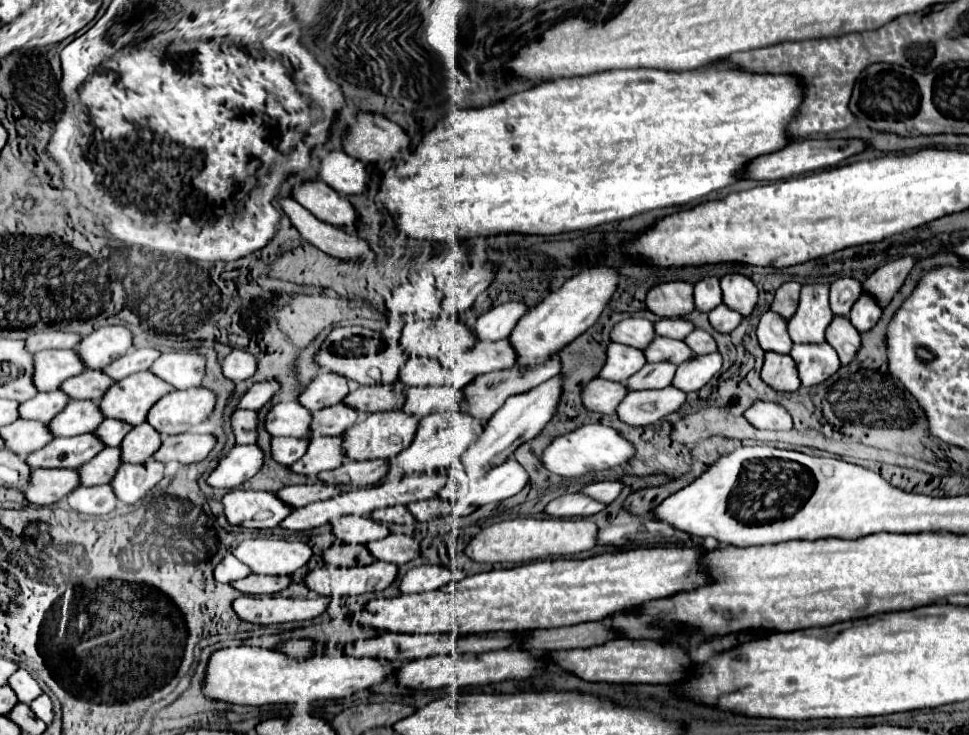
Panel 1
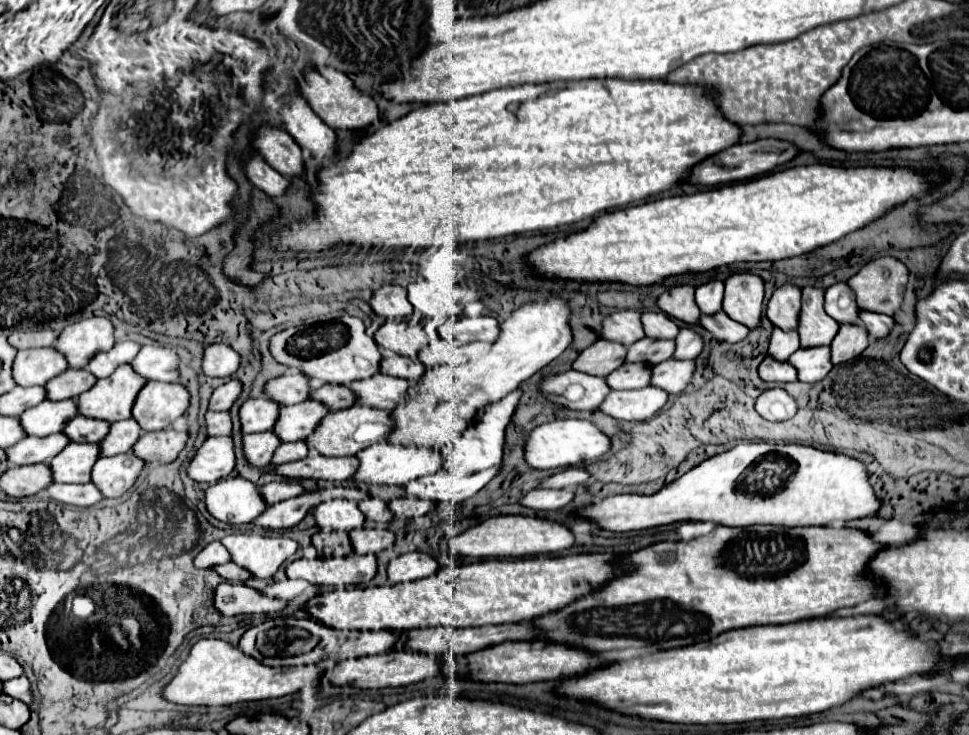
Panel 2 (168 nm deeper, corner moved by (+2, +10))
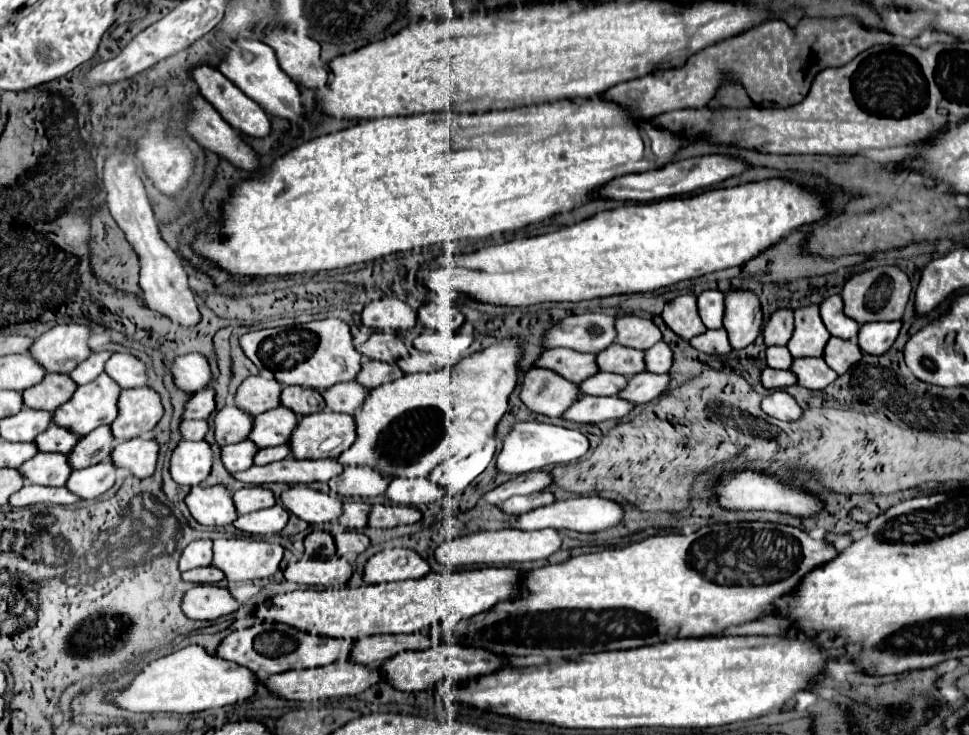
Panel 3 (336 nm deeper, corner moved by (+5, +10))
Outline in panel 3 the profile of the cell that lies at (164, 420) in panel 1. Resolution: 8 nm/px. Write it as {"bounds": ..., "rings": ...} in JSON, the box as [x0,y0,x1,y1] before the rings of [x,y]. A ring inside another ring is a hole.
{"bounds":[110,387,162,441],"rings":[[[150,387],[122,391],[116,405],[118,417],[112,421],[110,429],[118,441],[140,437],[154,429],[154,425],[162,419],[160,395]]]}

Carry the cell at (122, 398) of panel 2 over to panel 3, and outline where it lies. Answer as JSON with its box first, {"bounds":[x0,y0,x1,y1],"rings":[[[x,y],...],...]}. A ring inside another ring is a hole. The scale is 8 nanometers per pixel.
{"bounds":[52,375,120,437],"rings":[[[98,375],[94,381],[80,385],[72,399],[52,413],[52,421],[54,425],[84,437],[96,427],[110,425],[112,419],[116,419],[118,395],[120,387],[116,387],[108,375]]]}

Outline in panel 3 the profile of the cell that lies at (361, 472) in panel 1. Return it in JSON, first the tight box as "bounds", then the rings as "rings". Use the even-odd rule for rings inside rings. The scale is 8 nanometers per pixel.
{"bounds":[232,457,344,485],"rings":[[[286,457],[282,461],[256,467],[252,465],[246,471],[232,475],[234,479],[246,485],[266,485],[266,483],[314,483],[314,481],[330,481],[334,475],[340,475],[344,467],[334,459],[316,459],[316,461],[300,461],[294,457]]]}

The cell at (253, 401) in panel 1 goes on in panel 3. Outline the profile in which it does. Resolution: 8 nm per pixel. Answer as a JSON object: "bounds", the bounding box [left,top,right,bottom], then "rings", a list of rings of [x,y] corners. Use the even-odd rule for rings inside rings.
{"bounds":[182,389,214,419],"rings":[[[204,389],[194,393],[182,413],[182,419],[208,419],[208,415],[214,411],[214,391]]]}

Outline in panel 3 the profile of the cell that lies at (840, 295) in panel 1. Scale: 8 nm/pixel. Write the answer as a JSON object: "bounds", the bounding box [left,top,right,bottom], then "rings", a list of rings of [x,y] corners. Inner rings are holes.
{"bounds":[820,295,860,339],"rings":[[[832,295],[820,305],[820,317],[822,317],[822,321],[824,321],[824,325],[832,337],[856,339],[860,325],[854,319],[848,319],[842,313],[842,309],[844,309],[844,305],[842,305],[840,295]]]}

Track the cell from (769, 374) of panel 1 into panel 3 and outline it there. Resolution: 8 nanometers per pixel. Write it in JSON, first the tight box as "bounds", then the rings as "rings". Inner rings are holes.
{"bounds":[762,367,796,389],"rings":[[[766,367],[762,371],[762,385],[766,389],[784,389],[796,385],[796,375],[792,375],[792,371],[776,371]]]}

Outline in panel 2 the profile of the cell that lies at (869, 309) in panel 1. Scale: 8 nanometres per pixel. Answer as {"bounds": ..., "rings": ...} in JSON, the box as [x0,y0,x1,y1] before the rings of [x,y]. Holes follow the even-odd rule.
{"bounds":[859,309,895,337],"rings":[[[861,309],[859,311],[859,319],[863,321],[863,325],[867,327],[867,333],[869,337],[883,337],[887,335],[887,331],[895,325],[893,319],[889,315],[881,315],[881,313],[873,313],[873,311],[865,311]]]}

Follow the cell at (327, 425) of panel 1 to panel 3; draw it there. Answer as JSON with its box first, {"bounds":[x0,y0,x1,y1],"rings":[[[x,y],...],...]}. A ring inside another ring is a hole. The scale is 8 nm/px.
{"bounds":[248,407,296,449],"rings":[[[276,407],[272,411],[266,411],[264,415],[256,415],[248,437],[260,449],[284,445],[288,443],[294,427],[296,427],[296,415],[292,415],[292,411],[286,411],[284,407]]]}

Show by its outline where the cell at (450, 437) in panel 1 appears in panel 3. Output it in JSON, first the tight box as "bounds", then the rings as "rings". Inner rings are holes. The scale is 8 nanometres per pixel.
{"bounds":[330,467,388,497],"rings":[[[346,467],[338,477],[332,477],[330,493],[338,497],[376,497],[388,487],[388,479],[380,479],[368,467]]]}

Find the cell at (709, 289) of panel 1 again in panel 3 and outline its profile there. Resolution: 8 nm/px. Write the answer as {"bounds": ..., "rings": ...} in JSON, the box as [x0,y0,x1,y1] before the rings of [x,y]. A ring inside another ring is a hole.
{"bounds":[698,291,724,329],"rings":[[[704,291],[698,295],[698,309],[706,329],[720,329],[724,317],[724,295],[720,291]]]}

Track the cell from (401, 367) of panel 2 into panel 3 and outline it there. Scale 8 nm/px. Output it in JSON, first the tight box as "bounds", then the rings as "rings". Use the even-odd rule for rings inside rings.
{"bounds":[356,359,404,389],"rings":[[[362,359],[362,369],[356,375],[356,383],[360,383],[366,389],[374,389],[382,383],[400,379],[404,373],[398,371],[398,367],[394,363],[384,363],[384,361],[370,361],[370,359]]]}

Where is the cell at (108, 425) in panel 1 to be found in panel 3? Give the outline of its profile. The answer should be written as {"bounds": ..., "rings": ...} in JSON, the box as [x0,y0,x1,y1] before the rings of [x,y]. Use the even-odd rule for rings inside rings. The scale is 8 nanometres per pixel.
{"bounds":[34,425,78,453],"rings":[[[50,425],[44,433],[40,433],[34,439],[34,445],[42,453],[66,453],[66,451],[72,451],[76,443],[78,443],[76,435],[68,435],[68,431],[56,425]]]}

